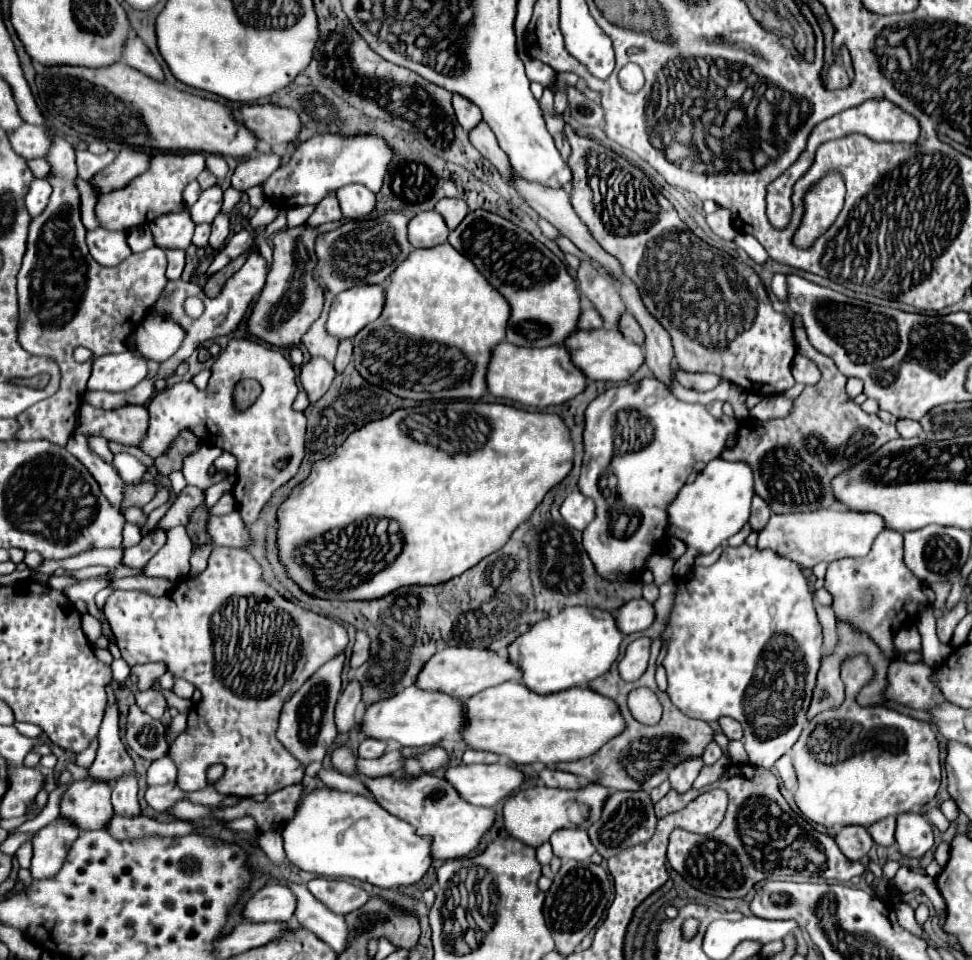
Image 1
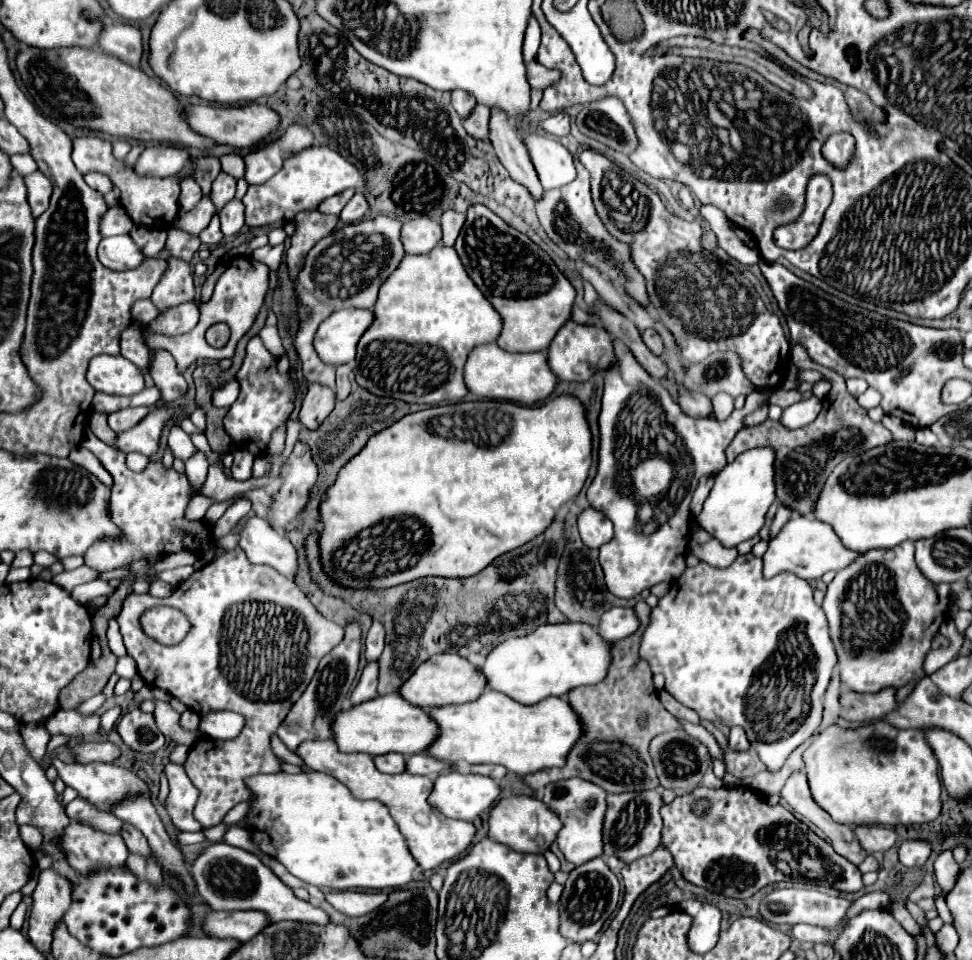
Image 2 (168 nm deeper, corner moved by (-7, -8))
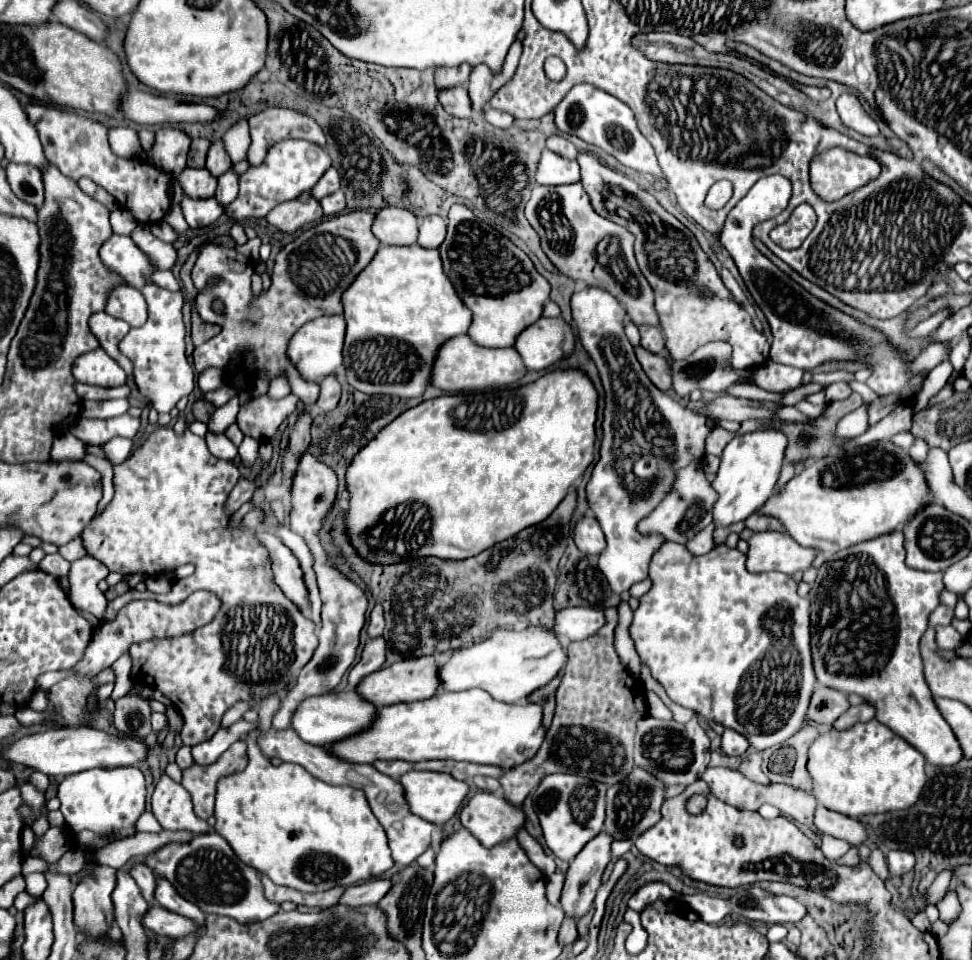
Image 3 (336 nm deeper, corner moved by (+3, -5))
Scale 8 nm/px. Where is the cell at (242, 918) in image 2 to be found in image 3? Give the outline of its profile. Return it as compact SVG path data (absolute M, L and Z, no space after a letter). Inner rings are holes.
M152 904L140 922L148 930L168 936L168 938L182 938L182 936L194 932L194 928L196 928L192 920L186 920L182 916L174 916L174 912L168 912L166 908L162 908L158 904Z

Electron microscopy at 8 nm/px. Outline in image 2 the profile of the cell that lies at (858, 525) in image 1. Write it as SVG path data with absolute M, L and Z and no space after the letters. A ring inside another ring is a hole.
M794 517L768 543L768 551L762 557L764 577L770 579L782 571L790 571L794 575L800 575L802 579L820 579L826 571L840 571L852 565L858 557L860 557L858 551L850 551L840 543L840 537L834 533L832 525L818 519Z

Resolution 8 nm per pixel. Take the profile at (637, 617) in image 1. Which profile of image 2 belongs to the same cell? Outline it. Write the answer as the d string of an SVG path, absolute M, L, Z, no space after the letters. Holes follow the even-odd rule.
M612 607L612 611L606 611L602 621L600 621L600 635L610 641L622 641L628 635L634 635L640 627L640 619L636 615L634 609L626 609L626 607Z

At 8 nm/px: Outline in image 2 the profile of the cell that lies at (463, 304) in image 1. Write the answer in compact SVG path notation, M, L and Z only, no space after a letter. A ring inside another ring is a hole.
M436 247L432 249L428 255L406 255L400 263L400 267L386 279L386 283L380 287L380 295L378 301L374 305L374 315L376 315L376 323L372 323L372 327L364 333L364 337L358 343L358 355L356 355L356 383L360 387L366 387L368 391L372 391L378 397L392 397L392 399L400 399L406 403L424 403L424 405L436 405L436 403L460 403L464 401L464 397L468 395L468 387L464 383L464 365L468 361L468 355L484 343L494 343L500 337L500 331L504 327L504 321L500 319L500 313L492 307L492 303L482 295L482 291L476 287L476 283L472 279L468 279L468 273L464 269L464 265L460 263L460 257L456 255L454 247Z

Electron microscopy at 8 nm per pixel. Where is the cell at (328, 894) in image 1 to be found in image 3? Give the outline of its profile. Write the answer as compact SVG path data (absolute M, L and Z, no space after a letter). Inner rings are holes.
M372 878L368 882L362 882L362 884L346 888L346 892L344 892L340 902L342 904L350 904L354 908L364 906L364 904L378 904L386 896L386 892L390 888L392 888L390 878Z

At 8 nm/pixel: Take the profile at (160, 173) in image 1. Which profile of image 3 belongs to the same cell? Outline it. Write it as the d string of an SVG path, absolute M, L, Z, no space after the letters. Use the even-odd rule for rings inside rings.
M40 102L22 104L30 124L36 128L40 142L44 146L46 158L54 164L66 178L80 180L90 178L98 186L106 188L118 202L120 208L126 208L142 224L154 224L166 216L170 210L170 186L172 174L162 172L146 158L122 158L110 150L108 128L90 118L78 116L70 110L44 106Z

